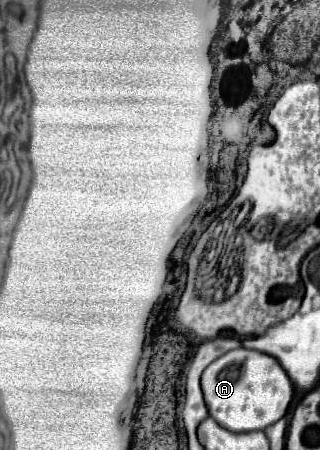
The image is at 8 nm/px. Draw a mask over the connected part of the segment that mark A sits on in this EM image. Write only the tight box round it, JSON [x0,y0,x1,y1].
[202,349,294,433]

